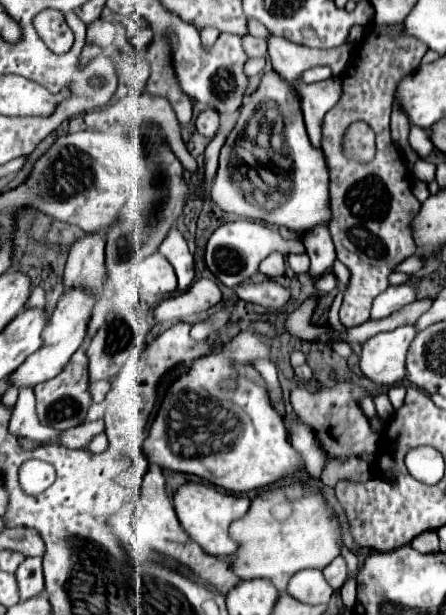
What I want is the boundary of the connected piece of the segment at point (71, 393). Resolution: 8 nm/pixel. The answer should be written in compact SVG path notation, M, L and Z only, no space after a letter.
M80 347L74 357L70 359L70 363L62 369L62 373L46 383L36 385L38 389L34 389L36 395L36 409L38 409L38 419L42 425L48 425L52 429L64 431L70 427L76 427L80 423L84 423L84 417L88 413L88 407L92 405L92 395L90 395L90 377L88 377L88 357L84 347Z

